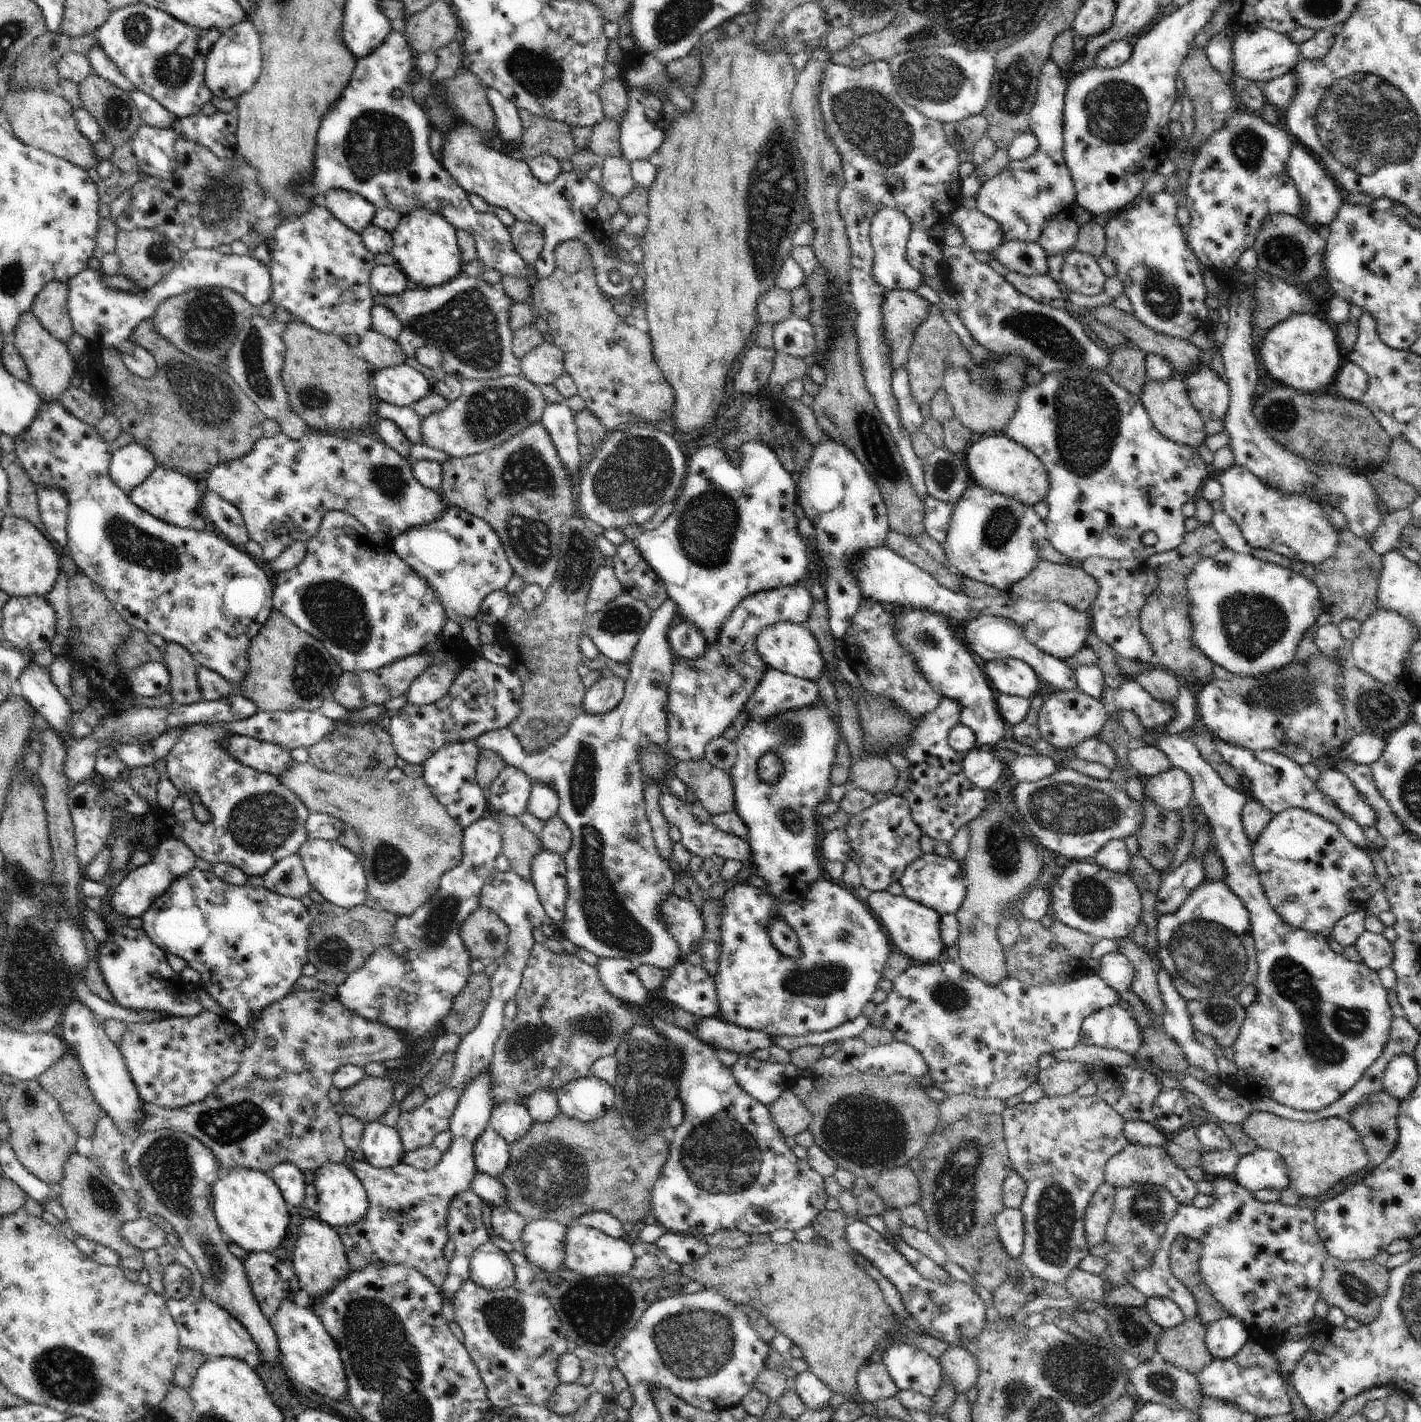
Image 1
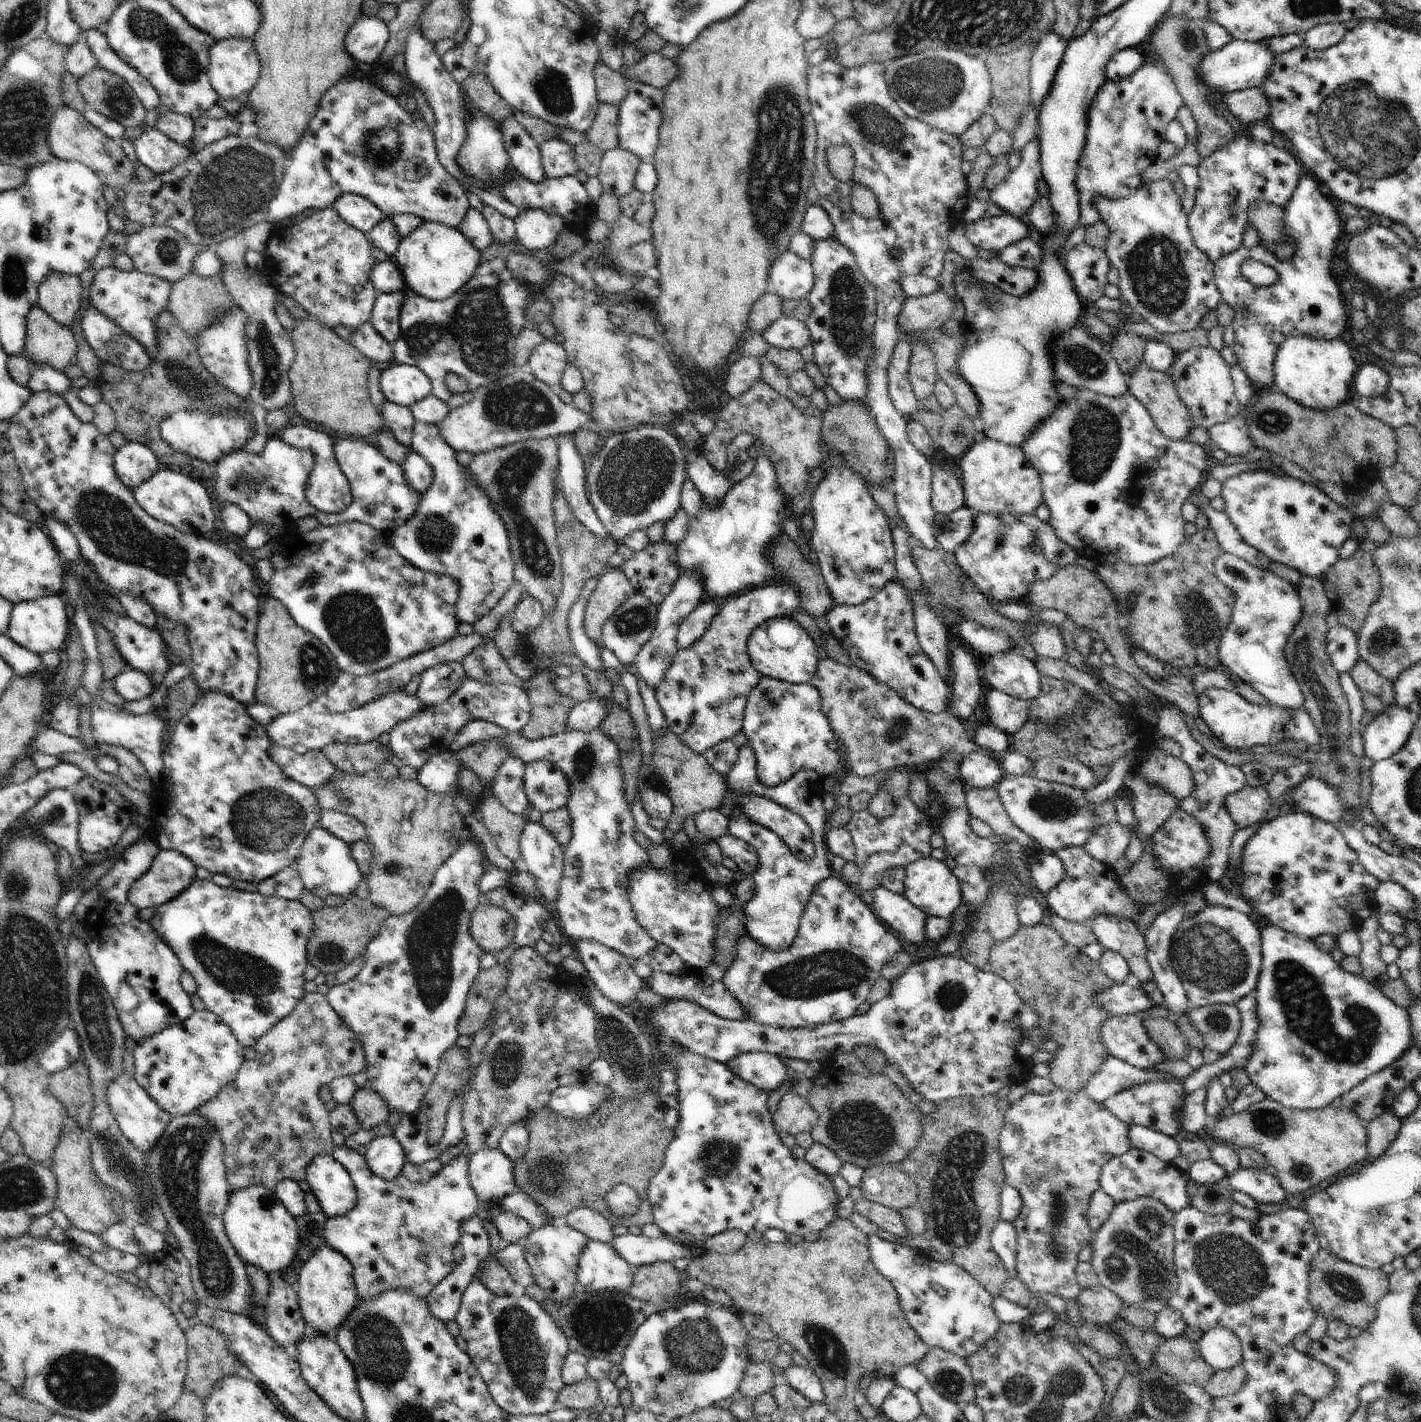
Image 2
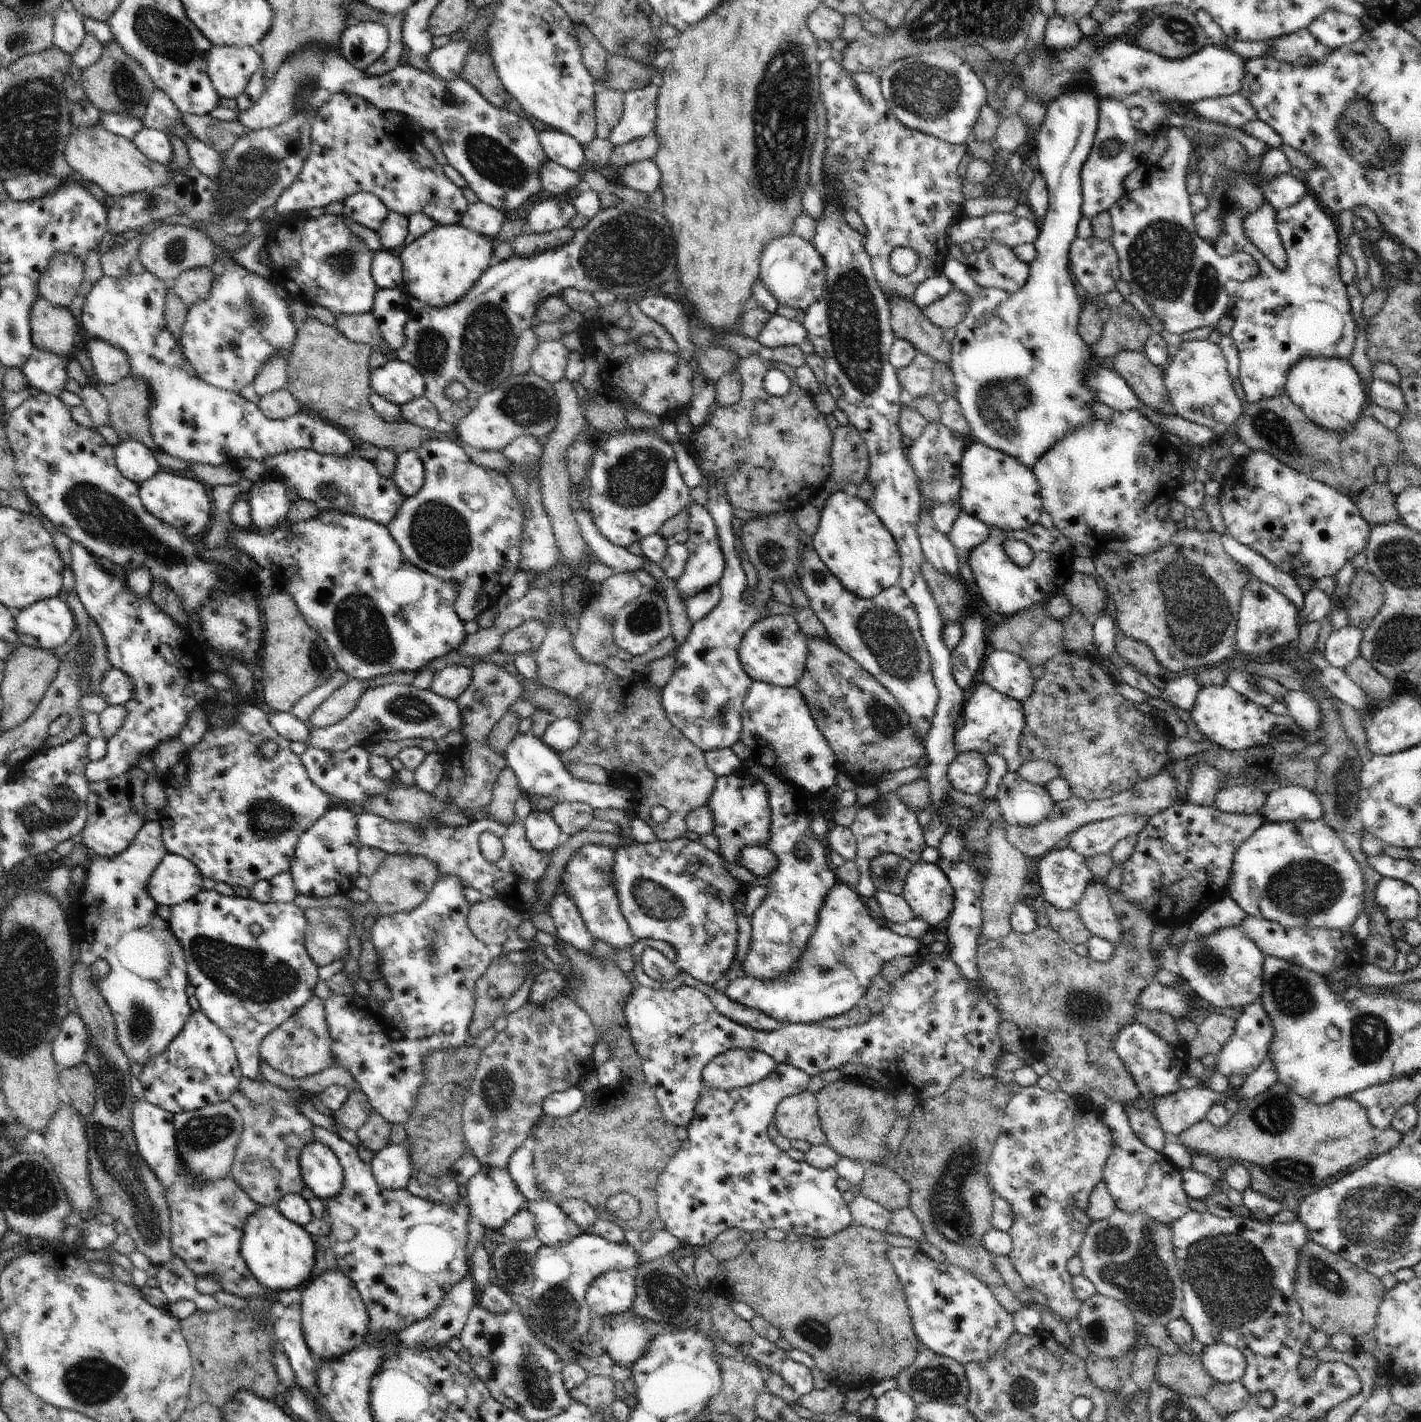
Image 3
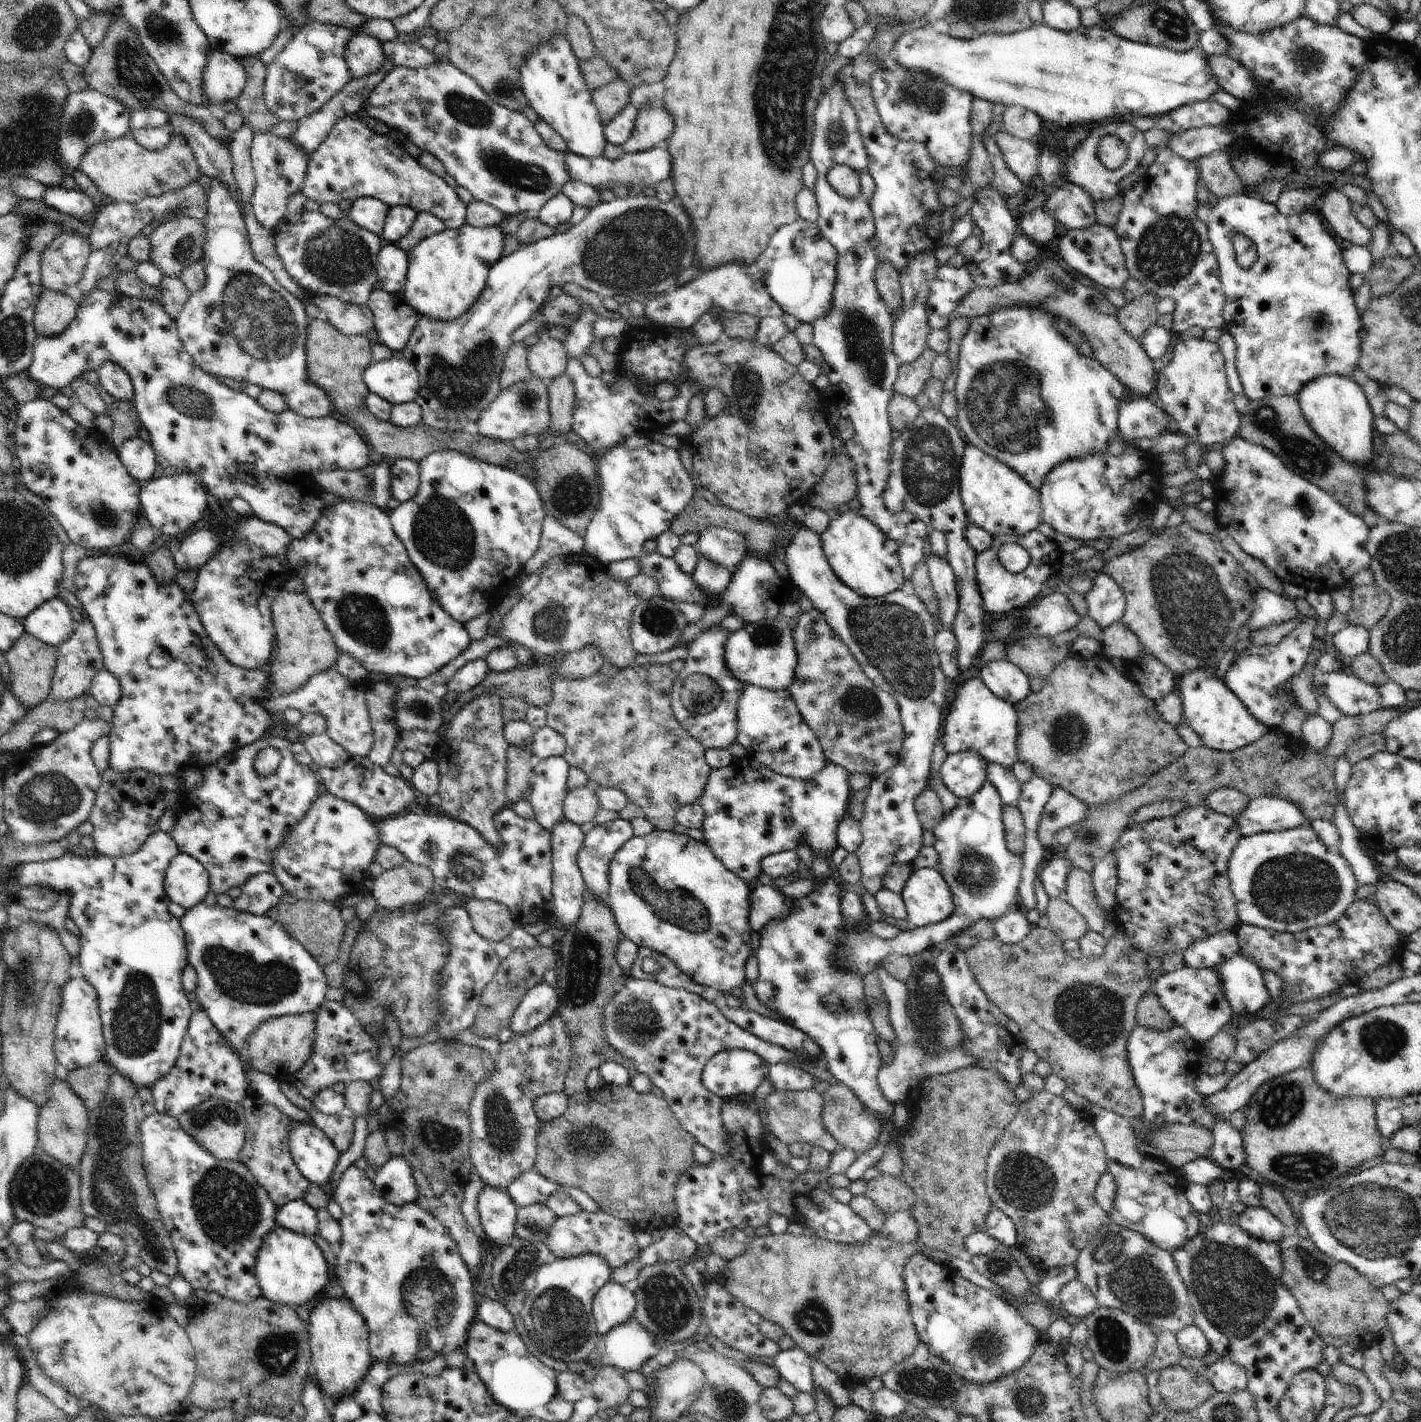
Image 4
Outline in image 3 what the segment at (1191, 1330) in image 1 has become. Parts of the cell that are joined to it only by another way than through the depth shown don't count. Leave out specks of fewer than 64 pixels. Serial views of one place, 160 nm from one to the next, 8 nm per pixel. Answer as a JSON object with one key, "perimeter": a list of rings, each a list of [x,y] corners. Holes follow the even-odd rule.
{"perimeter":[[[1181,1351],[1176,1355],[1162,1354],[1155,1378],[1167,1389],[1189,1397],[1205,1397],[1216,1383],[1200,1356]]]}

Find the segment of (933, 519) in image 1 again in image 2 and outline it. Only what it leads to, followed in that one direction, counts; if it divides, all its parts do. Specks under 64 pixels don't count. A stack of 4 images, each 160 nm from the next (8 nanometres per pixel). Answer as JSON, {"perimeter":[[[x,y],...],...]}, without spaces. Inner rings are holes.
{"perimeter":[[[965,504],[950,514],[936,513],[933,532],[940,548],[953,553],[964,544],[974,532],[977,512]]]}

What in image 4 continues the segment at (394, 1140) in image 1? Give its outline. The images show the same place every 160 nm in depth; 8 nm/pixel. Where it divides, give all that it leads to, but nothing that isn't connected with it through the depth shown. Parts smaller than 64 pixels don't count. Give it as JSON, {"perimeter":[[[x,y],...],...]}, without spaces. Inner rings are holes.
{"perimeter":[[[402,1156],[392,1158],[376,1173],[373,1185],[384,1200],[397,1207],[416,1203],[418,1187],[416,1186],[408,1161]]]}

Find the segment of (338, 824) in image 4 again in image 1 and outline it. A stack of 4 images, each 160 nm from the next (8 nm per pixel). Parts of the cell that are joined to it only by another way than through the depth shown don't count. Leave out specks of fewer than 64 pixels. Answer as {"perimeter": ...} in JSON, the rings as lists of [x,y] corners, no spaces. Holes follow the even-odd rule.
{"perimeter":[[[308,839],[298,854],[305,866],[311,890],[322,894],[328,903],[351,909],[365,902],[368,894],[363,862],[337,840]]]}

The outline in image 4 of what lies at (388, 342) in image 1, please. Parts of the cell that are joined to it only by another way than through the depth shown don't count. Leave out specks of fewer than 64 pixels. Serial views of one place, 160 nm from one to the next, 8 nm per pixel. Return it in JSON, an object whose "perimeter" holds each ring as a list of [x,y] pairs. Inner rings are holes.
{"perimeter":[[[323,294],[311,296],[311,302],[326,314],[329,323],[345,335],[366,335],[374,326],[373,312],[368,304],[355,305]]]}

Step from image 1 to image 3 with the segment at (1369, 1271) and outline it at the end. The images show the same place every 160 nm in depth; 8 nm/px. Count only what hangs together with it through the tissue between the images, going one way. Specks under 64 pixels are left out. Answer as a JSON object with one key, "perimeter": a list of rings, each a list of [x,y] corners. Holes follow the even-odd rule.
{"perimeter":[[[1312,1239],[1306,1241],[1298,1253],[1294,1286],[1295,1299],[1314,1331],[1325,1332],[1328,1336],[1344,1332],[1355,1341],[1358,1336],[1375,1329],[1378,1309],[1386,1294],[1385,1286],[1377,1276],[1358,1268]]]}

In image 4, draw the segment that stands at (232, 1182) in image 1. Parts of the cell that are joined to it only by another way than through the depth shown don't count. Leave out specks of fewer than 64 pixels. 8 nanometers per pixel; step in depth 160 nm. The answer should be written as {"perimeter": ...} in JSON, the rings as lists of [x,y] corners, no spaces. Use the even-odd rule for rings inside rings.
{"perimeter":[[[277,1224],[258,1252],[255,1275],[262,1289],[262,1296],[274,1304],[297,1308],[318,1298],[320,1292],[331,1284],[333,1278],[328,1275],[328,1265],[322,1255],[322,1250],[313,1238],[292,1232]]]}

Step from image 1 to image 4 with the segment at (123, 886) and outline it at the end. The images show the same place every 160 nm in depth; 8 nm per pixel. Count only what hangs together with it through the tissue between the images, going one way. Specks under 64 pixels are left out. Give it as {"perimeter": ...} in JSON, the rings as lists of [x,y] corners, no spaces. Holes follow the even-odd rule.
{"perimeter":[[[178,853],[167,868],[164,888],[172,902],[192,908],[202,903],[210,890],[208,871],[193,856]]]}

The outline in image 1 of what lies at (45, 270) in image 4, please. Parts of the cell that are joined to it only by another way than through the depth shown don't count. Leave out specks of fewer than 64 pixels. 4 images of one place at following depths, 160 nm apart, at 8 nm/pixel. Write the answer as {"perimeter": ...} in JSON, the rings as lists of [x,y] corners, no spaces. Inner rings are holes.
{"perimeter":[[[50,281],[36,295],[31,306],[31,311],[40,319],[42,326],[65,343],[75,334],[69,315],[68,295],[68,283]]]}

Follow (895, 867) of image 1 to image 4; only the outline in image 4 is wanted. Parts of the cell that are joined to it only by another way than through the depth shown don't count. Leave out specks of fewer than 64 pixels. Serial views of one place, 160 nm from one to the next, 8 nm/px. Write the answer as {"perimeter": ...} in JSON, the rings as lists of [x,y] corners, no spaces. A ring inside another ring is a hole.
{"perimeter":[[[799,525],[793,532],[789,545],[785,548],[785,564],[789,570],[789,577],[796,588],[800,589],[813,602],[813,608],[822,612],[823,617],[832,628],[834,634],[844,641],[850,652],[860,663],[866,676],[899,704],[904,729],[904,742],[898,753],[897,763],[873,777],[869,786],[869,795],[865,800],[861,824],[863,841],[855,852],[861,866],[861,883],[863,892],[875,895],[883,886],[888,869],[898,863],[905,865],[912,863],[922,848],[922,825],[918,820],[914,801],[916,797],[929,786],[930,765],[936,741],[942,735],[942,726],[946,708],[949,703],[949,680],[942,670],[938,653],[935,649],[935,634],[939,626],[937,619],[930,614],[927,606],[919,596],[911,590],[900,589],[885,597],[866,598],[856,594],[846,586],[832,570],[825,552],[823,551],[821,536]]]}

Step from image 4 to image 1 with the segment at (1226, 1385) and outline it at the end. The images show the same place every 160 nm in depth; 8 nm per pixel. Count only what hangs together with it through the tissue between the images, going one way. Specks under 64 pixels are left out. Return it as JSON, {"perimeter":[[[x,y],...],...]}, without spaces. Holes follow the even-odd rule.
{"perimeter":[[[1223,1317],[1211,1322],[1205,1334],[1206,1348],[1214,1359],[1234,1358],[1248,1340],[1248,1328],[1234,1317]]]}

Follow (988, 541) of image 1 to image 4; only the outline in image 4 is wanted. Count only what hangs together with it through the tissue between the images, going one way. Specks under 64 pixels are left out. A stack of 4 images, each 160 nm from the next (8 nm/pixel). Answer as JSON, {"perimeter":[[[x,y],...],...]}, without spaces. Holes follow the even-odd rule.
{"perimeter":[[[1037,529],[1022,536],[993,536],[992,546],[975,556],[978,590],[982,595],[985,612],[1002,616],[1024,608],[1023,605],[1034,600],[1050,576],[1060,569],[1062,556],[1061,548],[1056,541],[1046,537]],[[1008,543],[1019,544],[1029,552],[1029,565],[1022,572],[1016,574],[1008,572],[1000,562],[999,550],[1003,544]]]}

